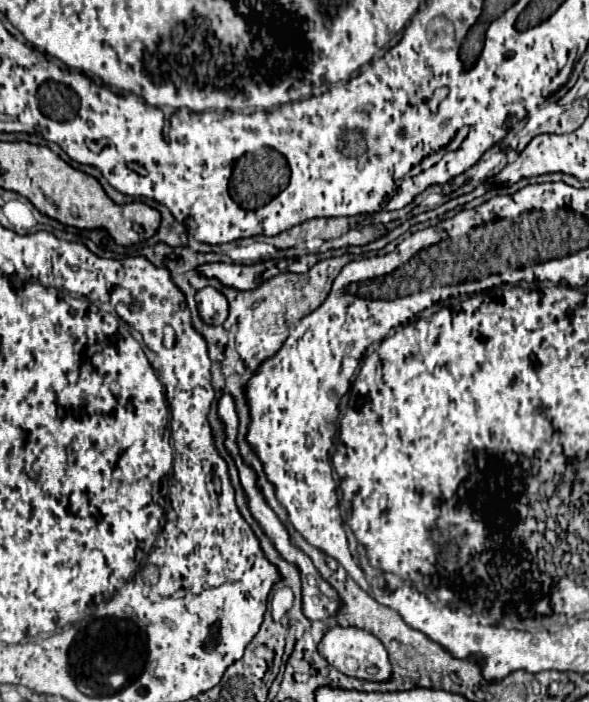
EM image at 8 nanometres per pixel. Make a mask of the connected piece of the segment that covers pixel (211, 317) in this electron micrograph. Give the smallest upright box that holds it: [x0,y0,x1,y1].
[195,286,229,326]

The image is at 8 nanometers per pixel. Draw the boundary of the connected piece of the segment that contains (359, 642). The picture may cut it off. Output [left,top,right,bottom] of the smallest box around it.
[319,626,391,682]

